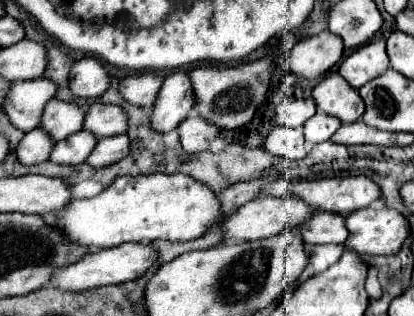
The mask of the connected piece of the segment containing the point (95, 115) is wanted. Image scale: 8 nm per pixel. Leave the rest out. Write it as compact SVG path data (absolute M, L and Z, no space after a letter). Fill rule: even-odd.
M96 102L84 118L84 130L94 132L98 138L124 134L128 130L128 114L120 106Z

